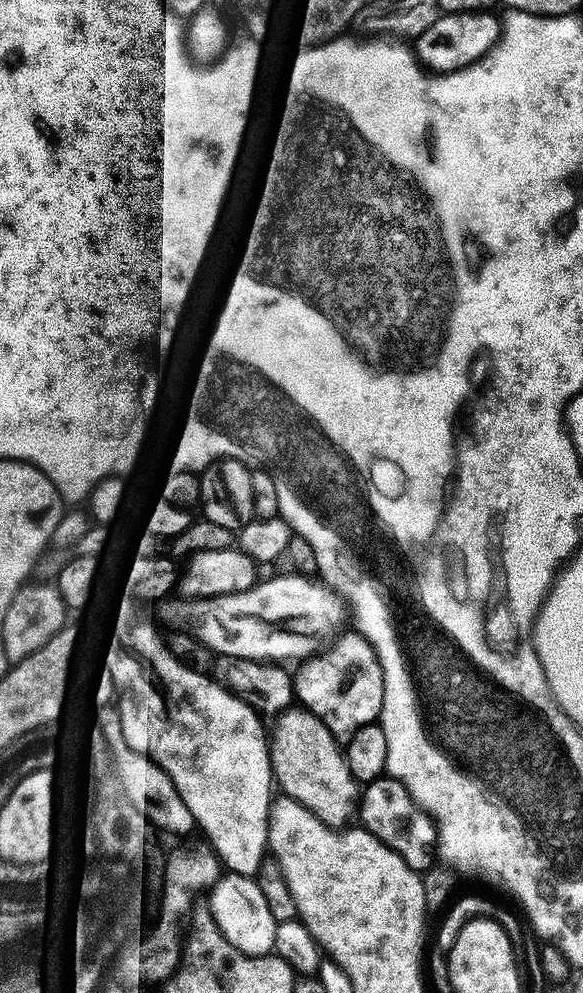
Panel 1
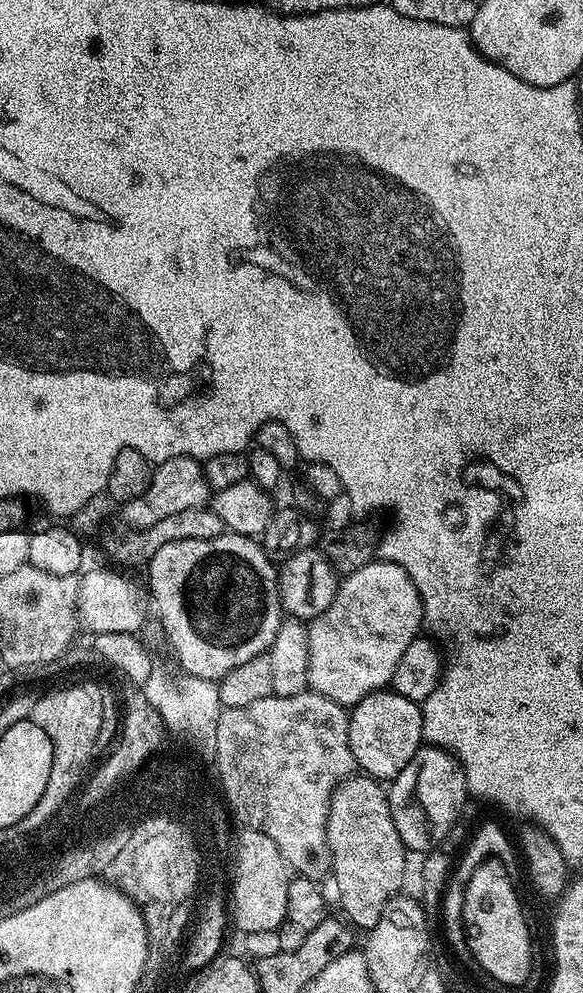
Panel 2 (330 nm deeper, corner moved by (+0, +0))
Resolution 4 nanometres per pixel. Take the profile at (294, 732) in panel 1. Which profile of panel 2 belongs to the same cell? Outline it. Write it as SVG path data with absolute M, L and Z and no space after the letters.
M353 774L339 784L330 798L326 838L330 876L336 879L343 919L356 930L374 927L389 902L403 889L400 887L404 884L406 857L406 849L394 826L381 781L363 774Z

